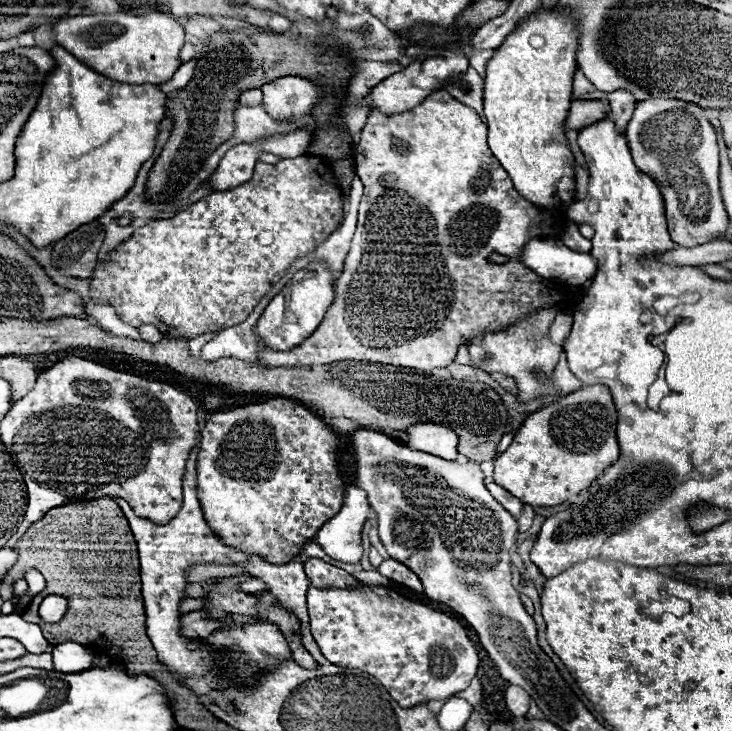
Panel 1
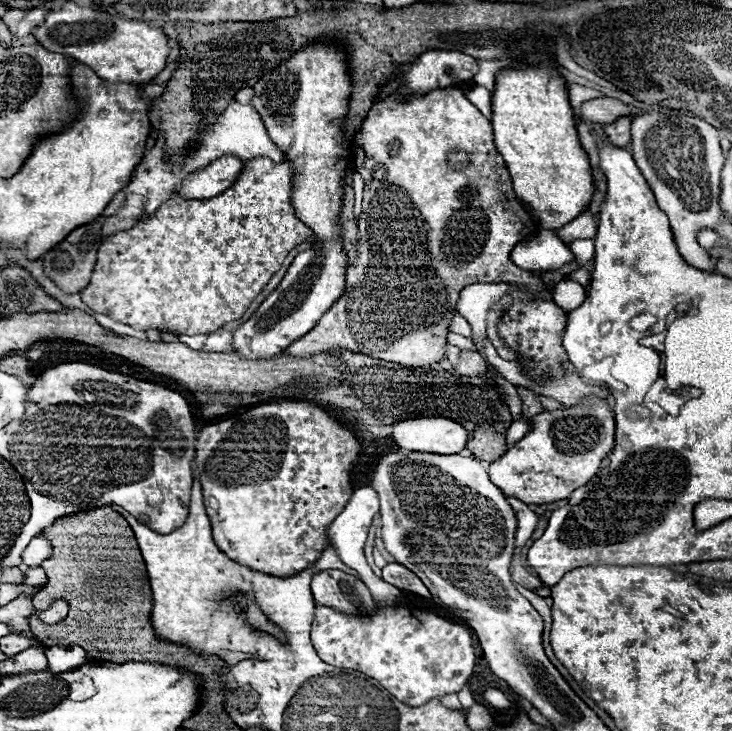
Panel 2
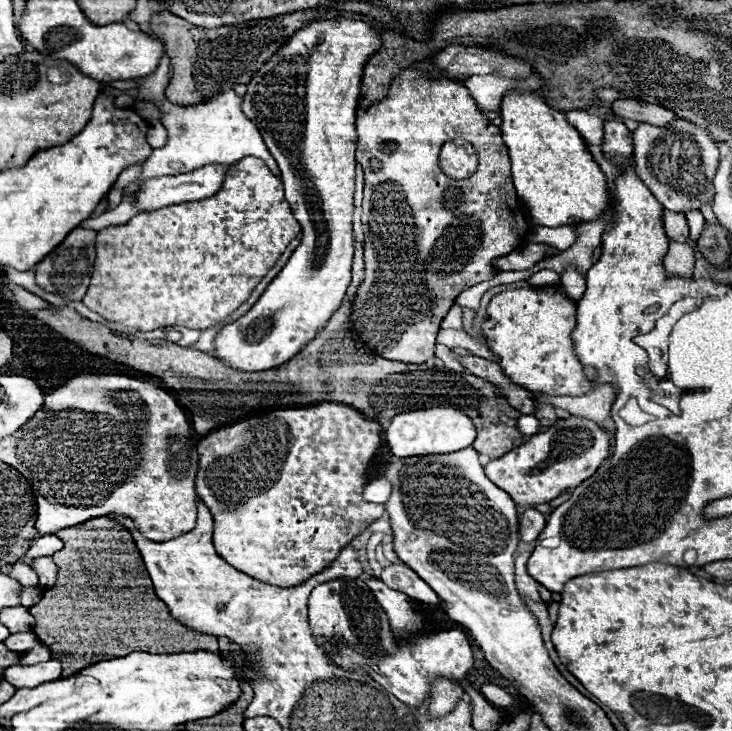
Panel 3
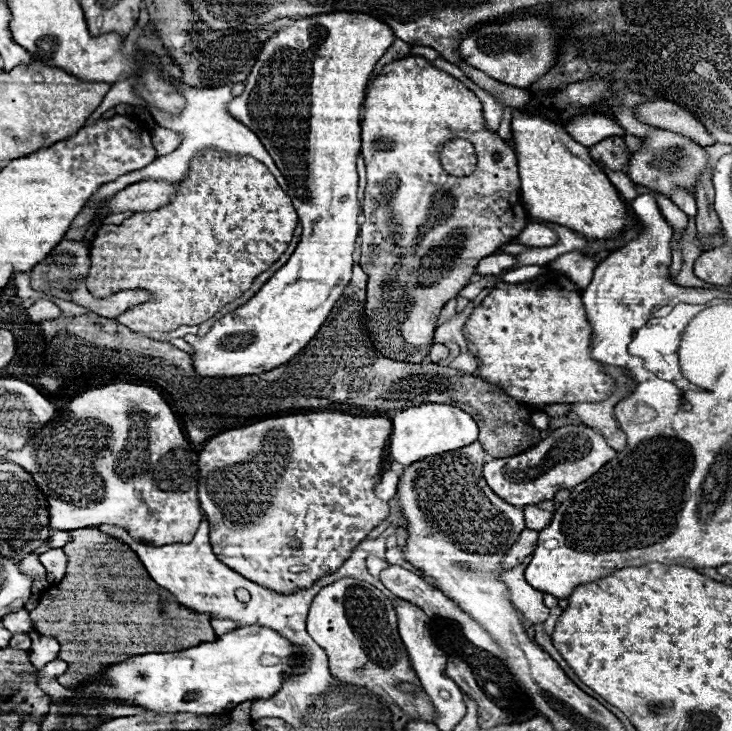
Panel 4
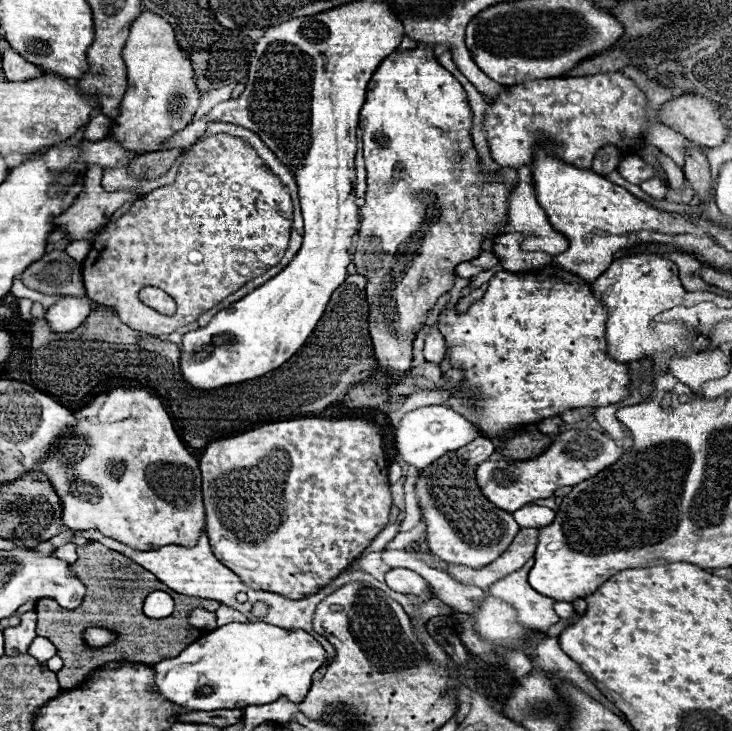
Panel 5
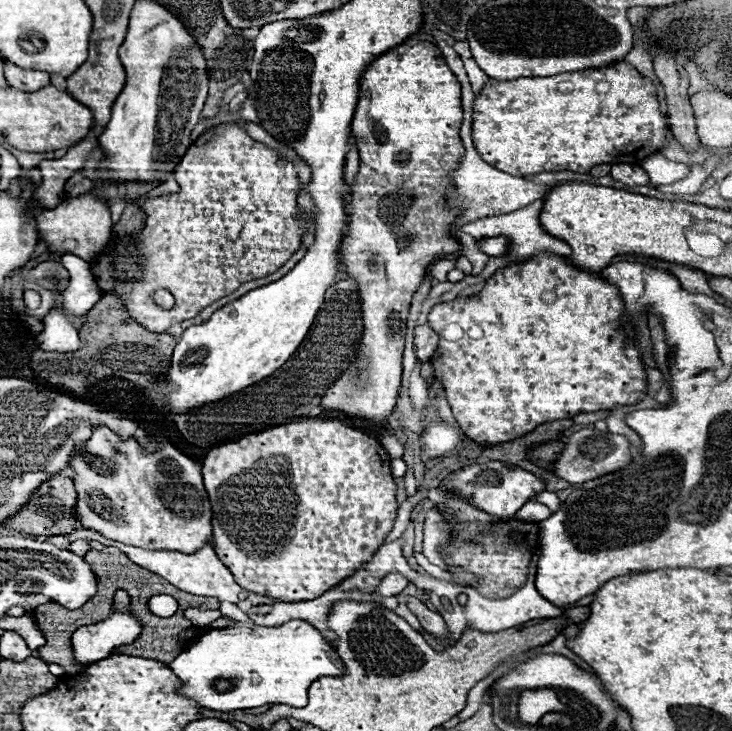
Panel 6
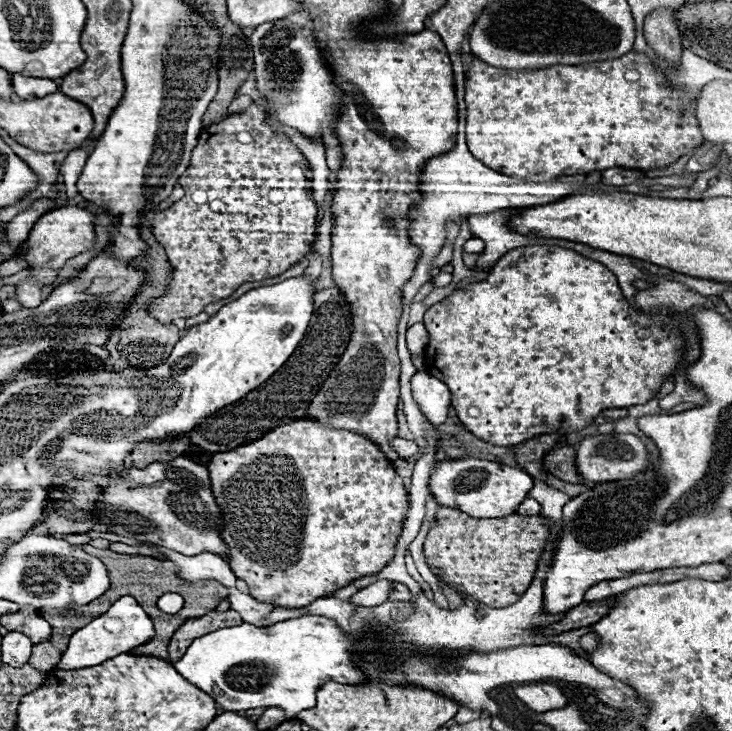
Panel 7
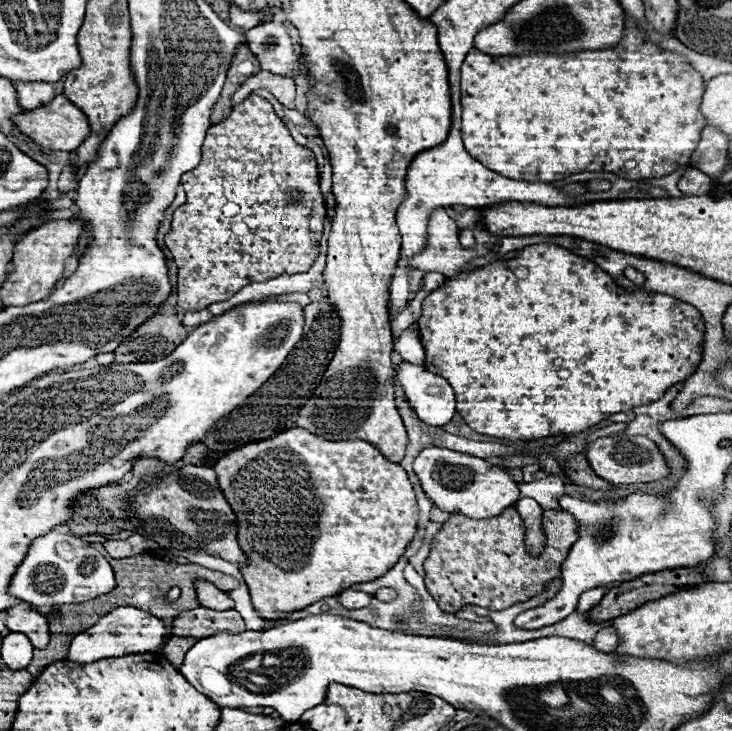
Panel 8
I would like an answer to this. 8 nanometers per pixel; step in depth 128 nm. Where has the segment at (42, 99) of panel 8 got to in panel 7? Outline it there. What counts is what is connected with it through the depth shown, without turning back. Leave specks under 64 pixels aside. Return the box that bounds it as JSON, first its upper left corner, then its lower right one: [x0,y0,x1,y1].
[12,74,58,100]

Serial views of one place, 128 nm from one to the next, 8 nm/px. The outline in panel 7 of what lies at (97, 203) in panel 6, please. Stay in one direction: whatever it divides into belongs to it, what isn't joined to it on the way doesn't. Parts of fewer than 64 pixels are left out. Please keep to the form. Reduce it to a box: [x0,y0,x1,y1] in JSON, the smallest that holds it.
[16,206,96,308]

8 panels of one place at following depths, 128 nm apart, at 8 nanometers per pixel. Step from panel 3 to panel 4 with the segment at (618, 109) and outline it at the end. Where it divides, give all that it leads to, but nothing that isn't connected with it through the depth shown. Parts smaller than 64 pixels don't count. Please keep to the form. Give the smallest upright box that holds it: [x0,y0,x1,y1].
[634,100,714,146]

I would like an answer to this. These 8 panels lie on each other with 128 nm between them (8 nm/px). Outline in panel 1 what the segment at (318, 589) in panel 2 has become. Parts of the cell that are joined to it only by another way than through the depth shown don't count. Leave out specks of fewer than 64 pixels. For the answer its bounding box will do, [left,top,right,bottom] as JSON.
[304,558,358,588]

